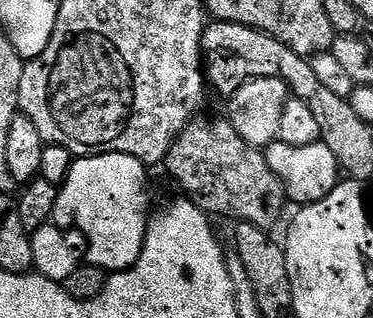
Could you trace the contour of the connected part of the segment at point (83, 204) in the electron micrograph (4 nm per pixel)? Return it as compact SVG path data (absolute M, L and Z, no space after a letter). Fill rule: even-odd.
M123 153L106 155L86 155L74 158L69 176L61 184L57 193L57 204L53 210L56 226L69 229L74 223L85 234L89 242L88 262L101 267L106 273L127 271L137 263L145 244L145 233L149 230L151 210L149 211L149 175L146 164L135 157Z

